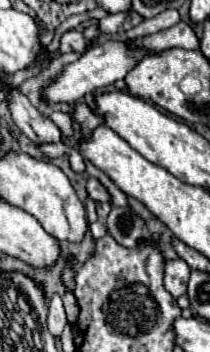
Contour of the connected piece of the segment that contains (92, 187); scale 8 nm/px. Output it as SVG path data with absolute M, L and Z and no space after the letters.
M88 178L88 182L86 182L86 192L88 192L88 196L90 196L94 202L108 202L108 200L110 200L106 188L104 188L96 178Z

